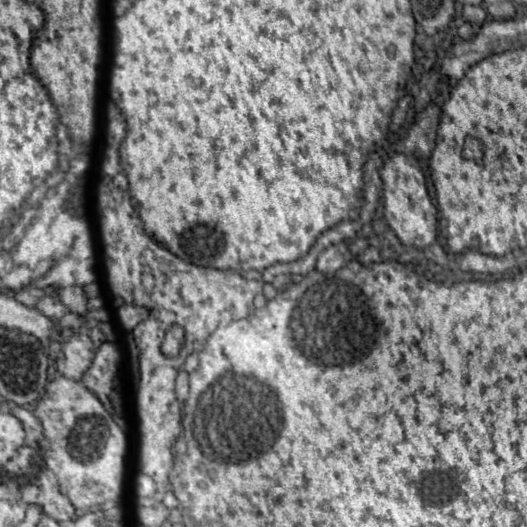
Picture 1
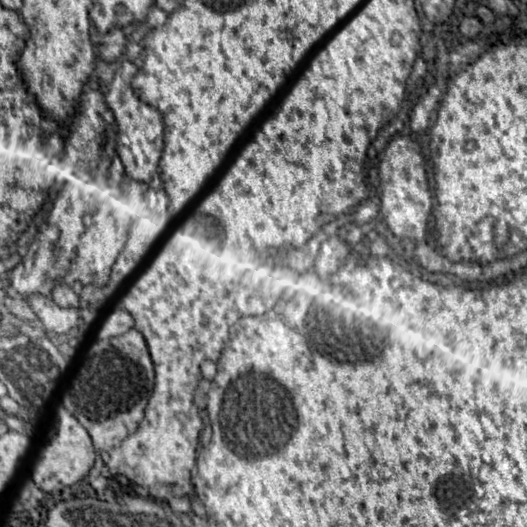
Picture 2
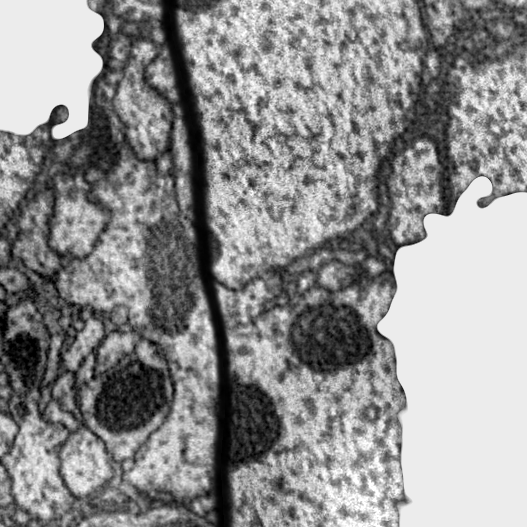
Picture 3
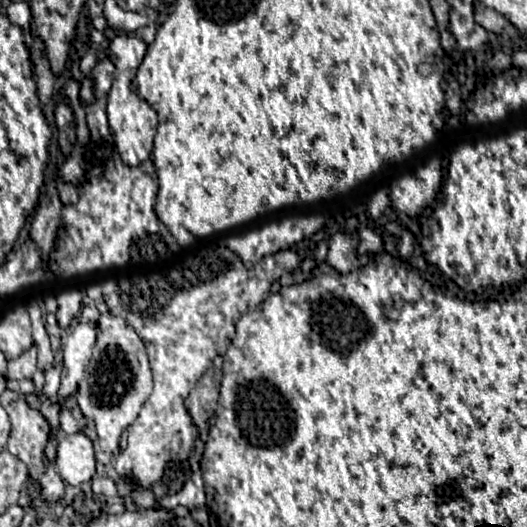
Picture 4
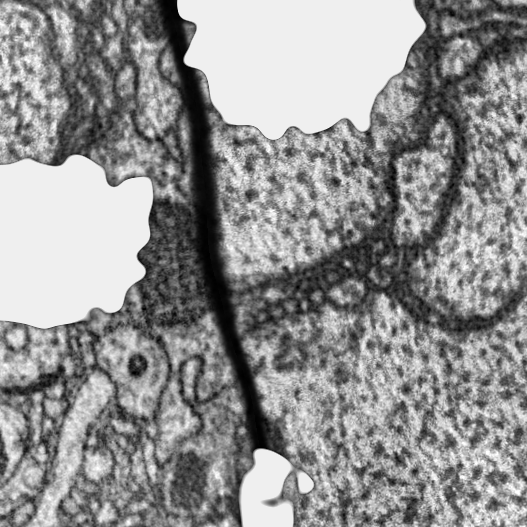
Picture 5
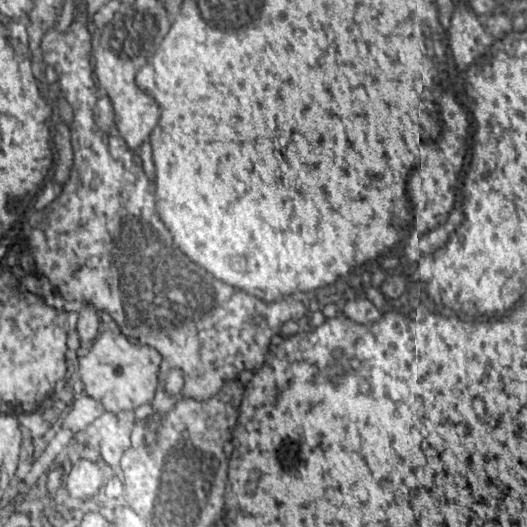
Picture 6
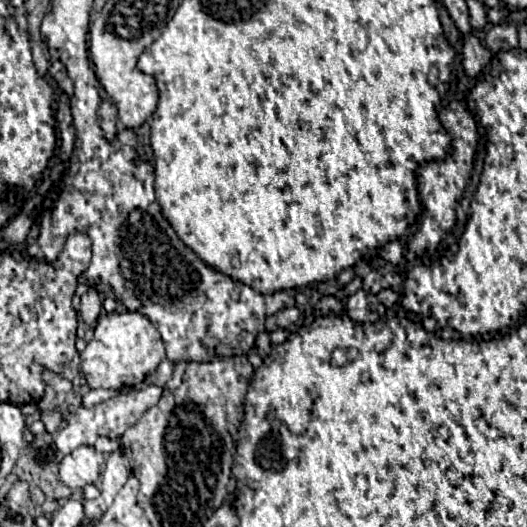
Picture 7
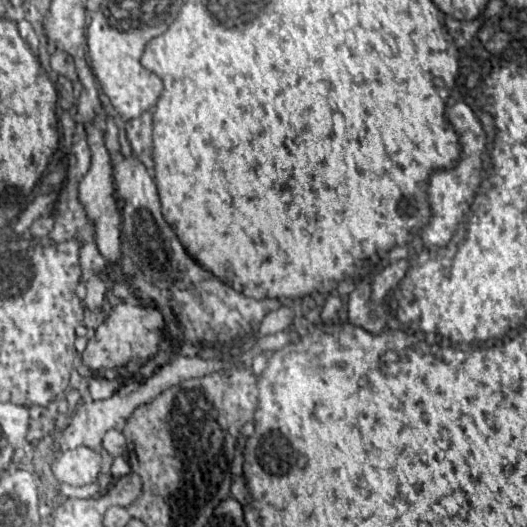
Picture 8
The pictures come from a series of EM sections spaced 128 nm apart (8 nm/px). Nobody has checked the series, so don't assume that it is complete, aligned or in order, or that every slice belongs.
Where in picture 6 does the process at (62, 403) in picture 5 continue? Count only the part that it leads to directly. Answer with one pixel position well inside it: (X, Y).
(35, 421)

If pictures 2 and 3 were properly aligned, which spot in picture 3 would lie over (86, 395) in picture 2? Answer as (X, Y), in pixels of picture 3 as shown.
(109, 405)

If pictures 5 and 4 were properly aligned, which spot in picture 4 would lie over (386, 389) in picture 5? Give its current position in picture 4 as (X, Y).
(399, 373)

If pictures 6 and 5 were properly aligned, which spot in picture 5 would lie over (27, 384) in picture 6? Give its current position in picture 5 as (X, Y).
(38, 370)

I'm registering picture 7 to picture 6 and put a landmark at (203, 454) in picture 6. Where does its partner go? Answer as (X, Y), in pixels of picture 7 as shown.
(202, 442)

